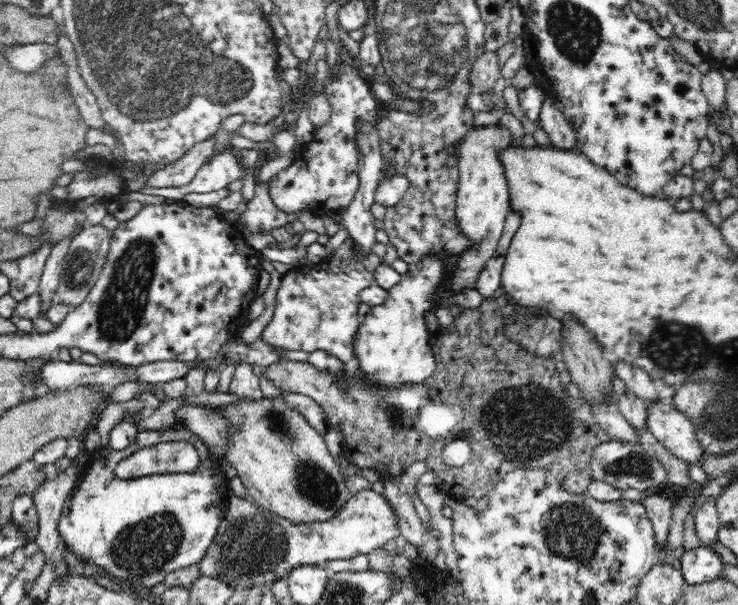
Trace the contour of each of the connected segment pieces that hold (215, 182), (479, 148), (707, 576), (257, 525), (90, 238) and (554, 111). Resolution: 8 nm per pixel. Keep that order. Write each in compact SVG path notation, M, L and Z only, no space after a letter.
M224 145L204 166L201 166L192 182L180 188L148 188L138 192L143 195L157 196L182 202L186 194L208 194L225 188L234 180L242 180L246 170L238 152L230 145Z
M499 122L472 127L460 143L456 218L460 223L463 238L474 241L474 244L472 248L460 252L454 258L450 272L453 274L451 282L455 289L473 287L486 262L494 256L498 248L504 230L504 220L510 212L510 187L500 152L511 148L512 139L510 128Z
M709 546L685 550L676 563L686 584L700 584L720 577L722 561Z
M366 488L354 495L348 504L334 518L316 524L292 524L289 520L268 512L252 502L252 500L239 499L232 492L228 494L223 518L206 556L200 560L202 575L220 576L224 581L232 583L234 588L242 586L261 585L270 586L277 578L286 578L287 574L299 564L322 564L326 560L336 558L350 558L356 554L368 554L376 548L383 548L390 540L401 540L401 531L398 526L398 515L392 503L383 494Z
M102 225L83 228L74 236L74 240L70 244L70 252L66 254L59 285L56 289L61 303L70 305L73 308L86 300L86 296L94 288L94 284L100 278L104 264L106 264L110 240L112 240L112 232L102 227Z
M546 96L541 100L540 126L550 137L554 148L570 150L575 146L575 132L564 113L554 105L554 99L553 96Z

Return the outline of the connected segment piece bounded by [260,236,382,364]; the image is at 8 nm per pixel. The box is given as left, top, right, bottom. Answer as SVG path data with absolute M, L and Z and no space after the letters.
M348 236L348 241L335 255L327 256L325 262L294 267L281 278L275 313L260 338L268 345L290 352L323 350L336 356L343 364L356 358L354 340L360 328L359 294L375 284L374 271L381 264L381 258L374 252L368 256L353 254Z

